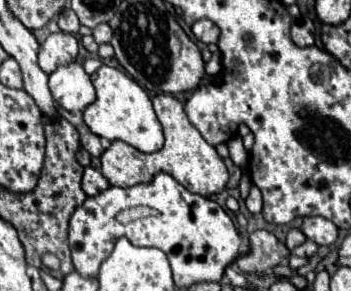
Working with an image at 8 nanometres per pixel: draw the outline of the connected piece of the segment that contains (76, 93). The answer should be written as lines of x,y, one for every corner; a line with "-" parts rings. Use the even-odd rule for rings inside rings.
73,61
49,75
53,99
67,111
79,113
95,101
95,87
79,61

